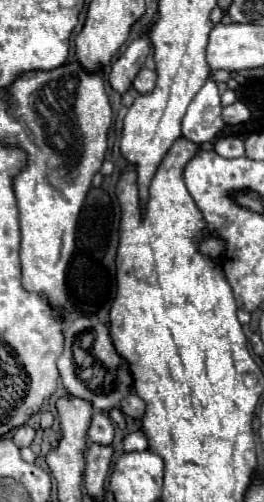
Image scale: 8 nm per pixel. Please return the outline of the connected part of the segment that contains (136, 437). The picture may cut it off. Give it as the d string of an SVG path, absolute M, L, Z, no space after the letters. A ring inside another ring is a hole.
M143 431L129 433L129 435L123 439L123 451L125 451L125 453L131 453L131 451L145 451L145 449L147 449L147 439L145 439Z

